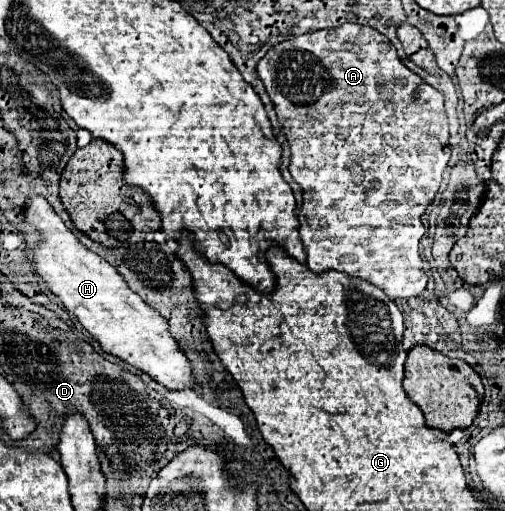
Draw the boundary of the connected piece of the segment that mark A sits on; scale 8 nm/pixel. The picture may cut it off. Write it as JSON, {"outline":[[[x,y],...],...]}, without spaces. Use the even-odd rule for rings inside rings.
{"outline":[[[344,23],[336,29],[320,29],[314,33],[306,33],[294,39],[288,39],[284,43],[274,45],[258,63],[258,75],[274,103],[278,121],[282,125],[282,131],[290,143],[292,157],[290,157],[290,173],[294,181],[304,191],[304,205],[300,209],[300,237],[308,255],[308,269],[314,273],[322,271],[342,271],[352,277],[370,281],[372,285],[380,287],[392,301],[406,299],[422,293],[428,285],[428,277],[424,273],[422,257],[418,243],[424,237],[426,229],[420,221],[426,207],[434,201],[434,195],[438,193],[442,173],[450,159],[450,147],[448,147],[448,119],[444,111],[444,99],[442,93],[438,93],[434,87],[424,83],[418,75],[414,75],[396,55],[394,45],[376,29],[356,25],[356,23]]]}

